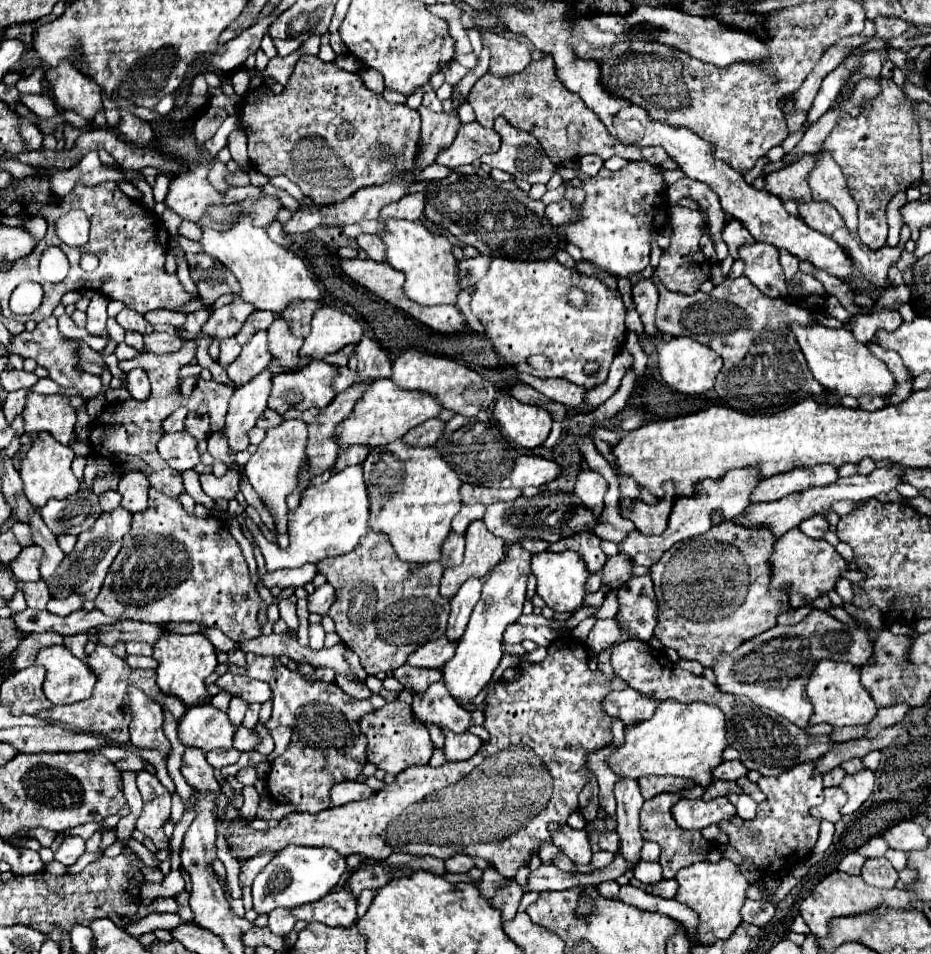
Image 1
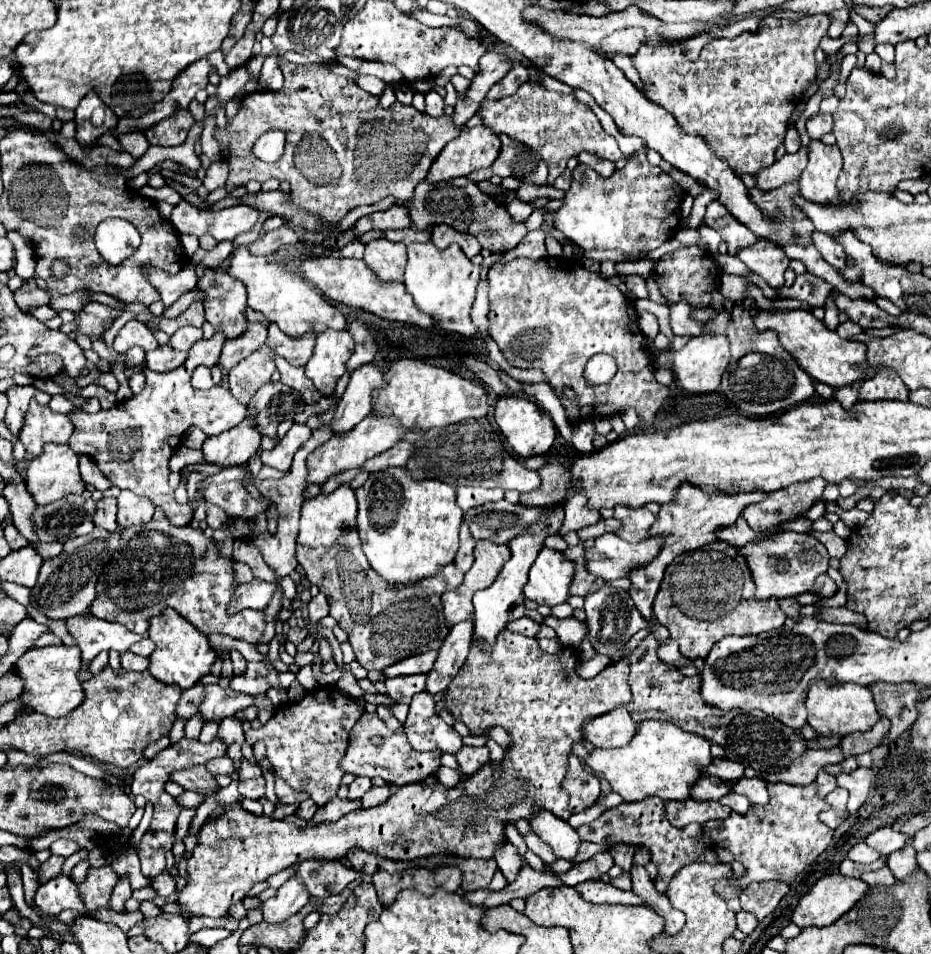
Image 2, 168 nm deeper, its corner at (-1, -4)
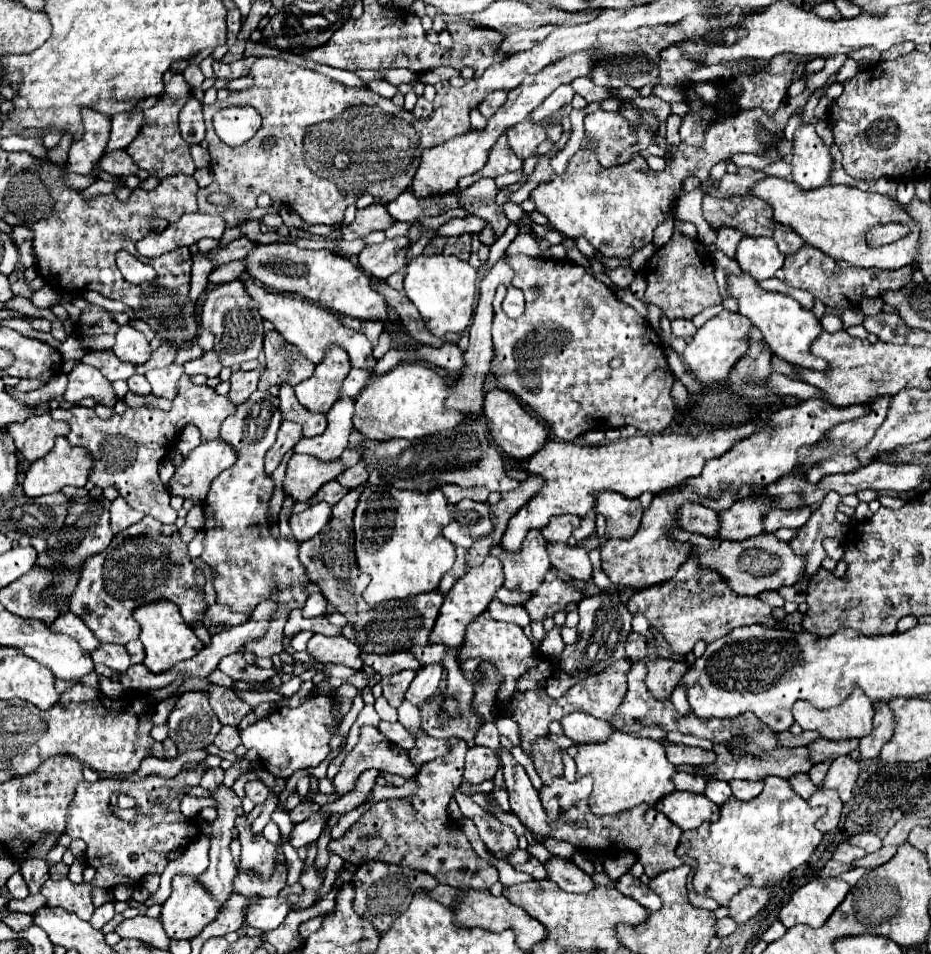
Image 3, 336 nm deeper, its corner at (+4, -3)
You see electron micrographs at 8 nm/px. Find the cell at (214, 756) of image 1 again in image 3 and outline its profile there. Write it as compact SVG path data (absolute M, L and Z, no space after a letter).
M217 767L217 769L207 769L205 771L205 775L203 775L203 779L201 779L201 787L203 789L217 789L219 785L223 783L223 769L221 767Z

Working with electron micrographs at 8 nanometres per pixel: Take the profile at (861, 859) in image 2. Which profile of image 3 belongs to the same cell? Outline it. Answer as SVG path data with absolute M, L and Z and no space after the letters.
M841 843L841 845L833 851L833 859L835 859L835 861L843 861L843 863L853 863L853 861L865 857L865 855L867 855L867 853L863 853L863 849L853 847L853 845L849 845L849 843Z

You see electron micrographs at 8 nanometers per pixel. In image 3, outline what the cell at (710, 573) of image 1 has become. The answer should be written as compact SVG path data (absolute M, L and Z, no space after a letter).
M687 559L679 567L677 575L665 581L663 585L653 585L635 593L629 599L627 609L631 611L631 615L639 615L639 613L645 615L649 621L651 633L663 635L671 653L679 653L679 655L691 653L697 641L703 639L711 643L727 635L735 627L755 625L755 623L773 627L777 623L769 615L771 607L767 603L763 603L759 597L735 595L715 571L697 567L695 559Z

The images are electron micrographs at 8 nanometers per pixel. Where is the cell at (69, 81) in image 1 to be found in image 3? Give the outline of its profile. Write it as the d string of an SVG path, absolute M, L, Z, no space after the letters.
M85 109L81 117L83 117L85 135L81 141L71 145L65 171L79 173L79 175L91 175L93 165L103 157L103 151L107 147L111 119L91 109Z

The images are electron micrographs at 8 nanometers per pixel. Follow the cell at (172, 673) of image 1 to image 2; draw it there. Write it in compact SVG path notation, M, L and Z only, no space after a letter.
M166 608L160 616L150 620L148 630L150 640L156 644L156 650L150 654L148 672L164 684L178 684L182 690L192 688L202 676L210 674L210 668L216 660L216 652L208 646L208 638L196 630L188 620L184 620L176 610Z

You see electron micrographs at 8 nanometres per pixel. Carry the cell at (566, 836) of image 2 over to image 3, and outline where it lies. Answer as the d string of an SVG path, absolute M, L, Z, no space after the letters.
M505 747L497 749L499 759L503 763L503 777L509 793L509 805L511 811L519 817L519 821L537 835L549 835L549 825L547 825L547 813L541 807L537 789L531 785L525 769L513 759L511 751Z

